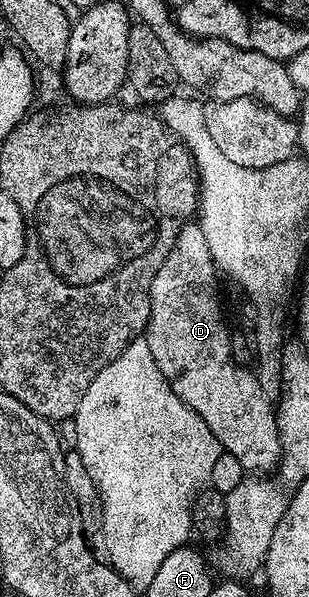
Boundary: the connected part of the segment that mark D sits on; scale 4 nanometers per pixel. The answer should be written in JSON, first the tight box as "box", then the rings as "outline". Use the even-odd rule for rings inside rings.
{"box":[143,223,281,474],"outline":[[[190,223],[180,226],[176,230],[167,252],[162,257],[165,258],[162,259],[161,265],[159,261],[159,264],[151,274],[153,279],[151,291],[149,292],[151,295],[151,315],[149,316],[149,325],[143,334],[143,339],[147,343],[147,347],[151,347],[151,359],[155,359],[155,367],[159,367],[159,371],[163,375],[163,379],[167,379],[171,391],[175,391],[175,395],[179,395],[179,399],[183,399],[183,403],[187,403],[187,407],[191,407],[191,411],[195,411],[199,415],[199,419],[203,419],[203,423],[207,423],[207,427],[211,427],[211,435],[215,435],[215,439],[219,439],[222,450],[228,456],[234,457],[238,465],[244,467],[246,474],[272,474],[277,466],[281,464],[281,436],[279,435],[279,427],[277,426],[275,401],[263,393],[252,368],[245,365],[237,365],[232,361],[232,349],[235,346],[235,341],[229,338],[229,329],[225,326],[225,313],[221,310],[221,293],[217,290],[219,270],[212,259],[210,248],[207,247],[206,236],[201,230],[200,224]]]}

